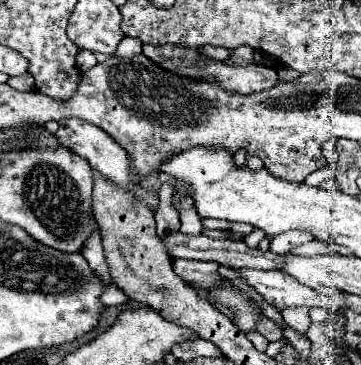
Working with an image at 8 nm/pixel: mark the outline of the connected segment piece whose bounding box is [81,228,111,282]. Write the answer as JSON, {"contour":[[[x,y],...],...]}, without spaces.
{"contour":[[[97,228],[89,240],[83,244],[83,250],[81,254],[87,258],[87,262],[91,264],[91,268],[95,272],[99,272],[99,276],[107,282],[111,282],[109,278],[109,272],[107,272],[107,264],[105,264],[105,256],[103,256],[103,246],[101,246],[101,230]]]}

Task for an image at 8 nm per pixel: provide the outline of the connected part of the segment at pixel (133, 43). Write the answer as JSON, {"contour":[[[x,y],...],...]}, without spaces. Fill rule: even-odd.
{"contour":[[[123,38],[123,42],[117,46],[117,56],[135,56],[135,54],[139,54],[141,52],[141,40],[137,40],[137,38]]]}

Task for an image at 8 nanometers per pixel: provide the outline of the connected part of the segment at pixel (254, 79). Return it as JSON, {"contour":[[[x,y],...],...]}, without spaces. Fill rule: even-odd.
{"contour":[[[163,44],[163,46],[143,46],[143,54],[153,60],[155,64],[159,64],[163,70],[177,74],[177,76],[185,76],[191,80],[207,80],[211,84],[219,84],[223,90],[227,92],[235,92],[235,94],[253,94],[253,92],[263,92],[269,90],[273,86],[279,84],[279,76],[273,68],[269,66],[259,66],[259,64],[247,64],[247,66],[231,66],[227,62],[221,60],[213,60],[209,56],[205,56],[199,48],[183,48],[183,46],[173,46],[173,44]]]}

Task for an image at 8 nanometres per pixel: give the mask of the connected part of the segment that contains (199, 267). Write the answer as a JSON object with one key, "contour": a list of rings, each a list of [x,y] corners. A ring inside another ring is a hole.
{"contour":[[[173,260],[173,272],[175,272],[181,280],[185,280],[189,286],[193,286],[195,290],[207,292],[207,296],[209,296],[211,302],[229,308],[231,314],[233,314],[233,322],[235,322],[235,326],[237,326],[241,332],[245,332],[245,334],[247,334],[247,332],[257,332],[259,320],[265,318],[263,308],[261,308],[247,292],[243,292],[241,288],[235,288],[229,278],[223,278],[223,276],[219,274],[219,264],[213,264],[213,262],[197,262],[197,260]]]}

